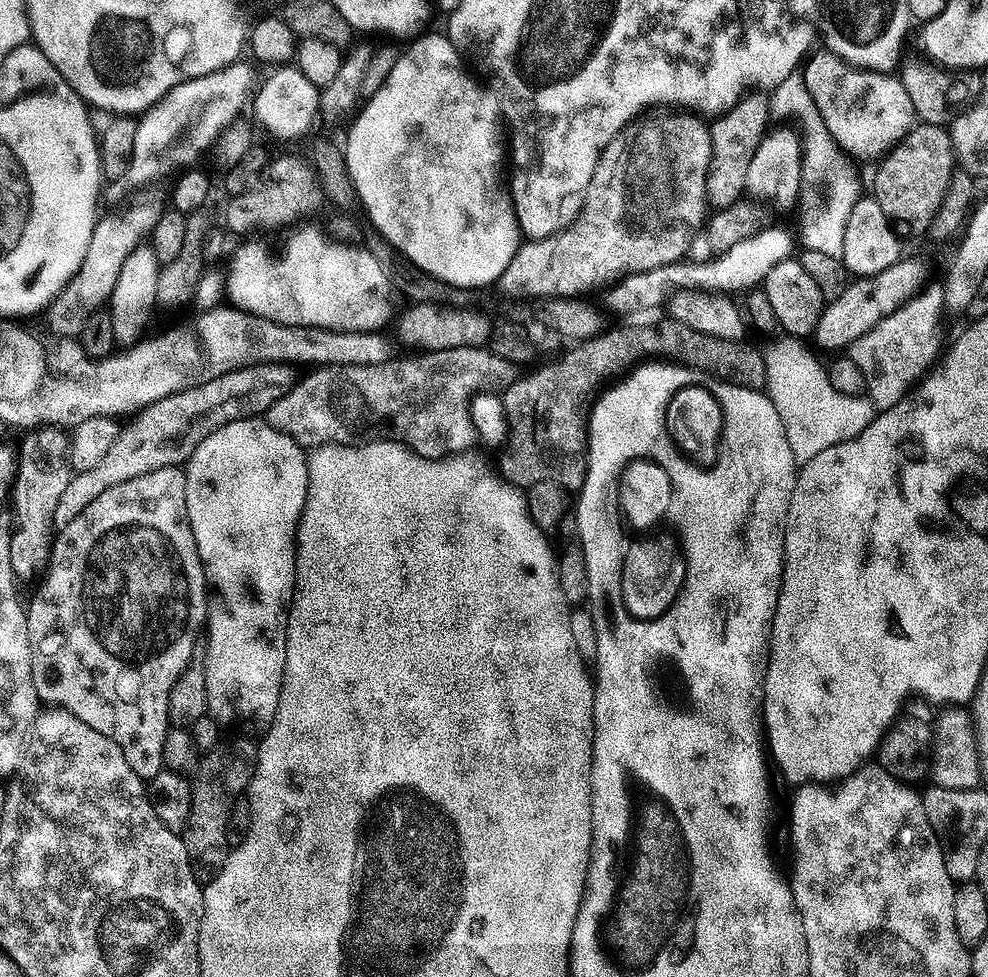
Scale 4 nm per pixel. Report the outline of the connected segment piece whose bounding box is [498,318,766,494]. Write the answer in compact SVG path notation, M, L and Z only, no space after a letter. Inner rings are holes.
M666 318L661 324L656 325L636 323L640 322L629 323L632 324L629 328L609 327L600 335L571 347L574 349L566 353L561 360L556 360L553 364L544 364L537 372L530 376L524 376L521 380L513 379L511 381L513 384L505 392L502 392L508 419L508 438L498 452L500 455L498 475L504 483L527 490L538 482L554 482L559 488L564 489L565 493L579 493L586 478L586 466L588 465L590 405L593 403L598 389L605 383L603 380L607 376L619 377L637 359L635 356L639 352L649 352L649 357L652 358L667 358L672 362L686 364L689 368L697 368L699 372L717 376L720 380L726 380L729 384L737 384L743 388L760 390L766 385L766 362L763 351L759 347L756 349L754 345L747 344L747 339L724 341L720 337L694 330L693 327L683 325L682 322L673 318Z

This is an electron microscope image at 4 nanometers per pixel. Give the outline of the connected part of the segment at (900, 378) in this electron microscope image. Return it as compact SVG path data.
M925 283L924 287L909 297L898 310L894 310L894 314L882 318L882 322L878 322L869 332L862 334L862 338L855 340L851 348L847 349L847 356L861 368L862 374L866 378L864 391L871 400L873 409L883 410L902 402L902 398L908 395L937 363L938 357L945 347L944 312L946 313L946 301L943 283Z

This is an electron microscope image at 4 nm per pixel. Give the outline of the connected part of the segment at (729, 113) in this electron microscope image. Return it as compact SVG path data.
M753 90L733 108L719 113L711 121L712 166L708 171L708 202L713 209L725 208L745 195L746 173L750 170L750 161L754 159L754 150L758 150L770 127L768 119L773 119L773 116L771 99L763 91Z

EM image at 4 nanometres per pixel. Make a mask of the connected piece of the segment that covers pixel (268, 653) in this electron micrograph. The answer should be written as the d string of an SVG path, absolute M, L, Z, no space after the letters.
M253 418L251 420L235 420L226 426L222 426L218 430L214 430L214 434L210 434L210 438L202 438L202 442L198 442L198 450L194 450L194 454L188 459L188 463L184 468L184 477L186 478L186 514L190 518L190 526L194 530L194 542L198 546L198 554L204 563L204 576L208 580L208 586L210 589L210 607L206 621L206 640L208 636L208 644L206 643L206 655L204 657L204 665L206 666L208 715L213 716L222 726L233 724L236 728L260 728L259 730L266 730L276 720L276 711L278 710L280 691L282 690L282 678L284 677L284 671L286 670L286 630L288 629L288 607L292 605L292 595L296 589L296 529L300 526L300 516L304 512L306 498L308 497L308 456L306 455L305 449L300 447L297 440L290 438L286 434L282 434L274 426L270 426L267 419Z

